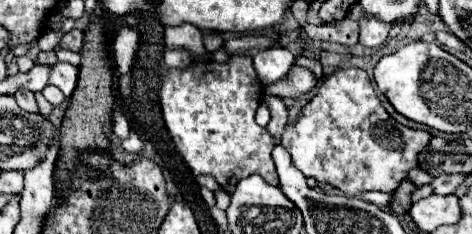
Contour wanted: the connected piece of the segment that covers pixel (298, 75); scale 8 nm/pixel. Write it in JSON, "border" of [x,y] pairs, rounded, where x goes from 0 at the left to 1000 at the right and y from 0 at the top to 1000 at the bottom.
{"border":[[[619,282],[619,308],[610,308],[602,342],[572,359],[568,376],[559,376],[559,393],[589,419],[636,419],[640,402],[657,393],[665,368],[669,368],[669,333],[657,299],[640,282]]]}

